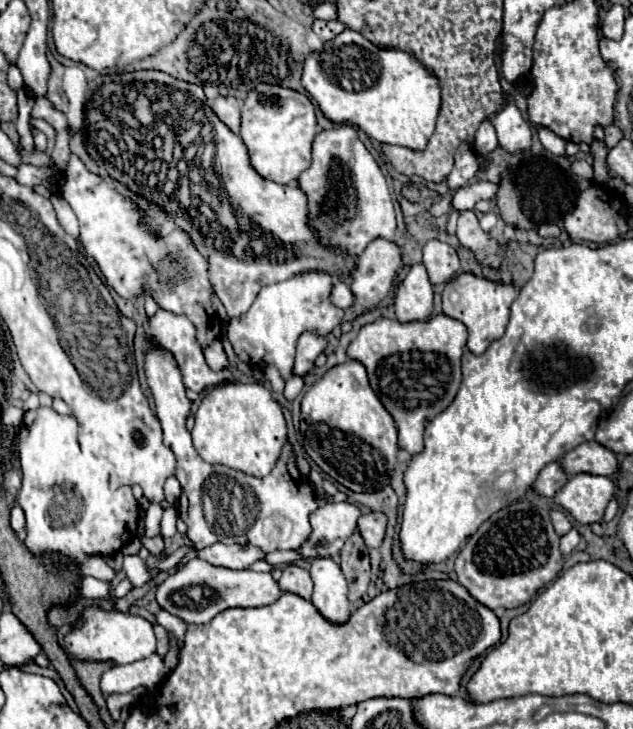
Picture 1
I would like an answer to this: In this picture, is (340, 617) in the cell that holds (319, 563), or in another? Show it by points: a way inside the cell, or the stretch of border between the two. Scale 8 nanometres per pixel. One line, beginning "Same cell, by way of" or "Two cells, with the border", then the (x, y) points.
Same cell, by way of (328, 569), (337, 616)

